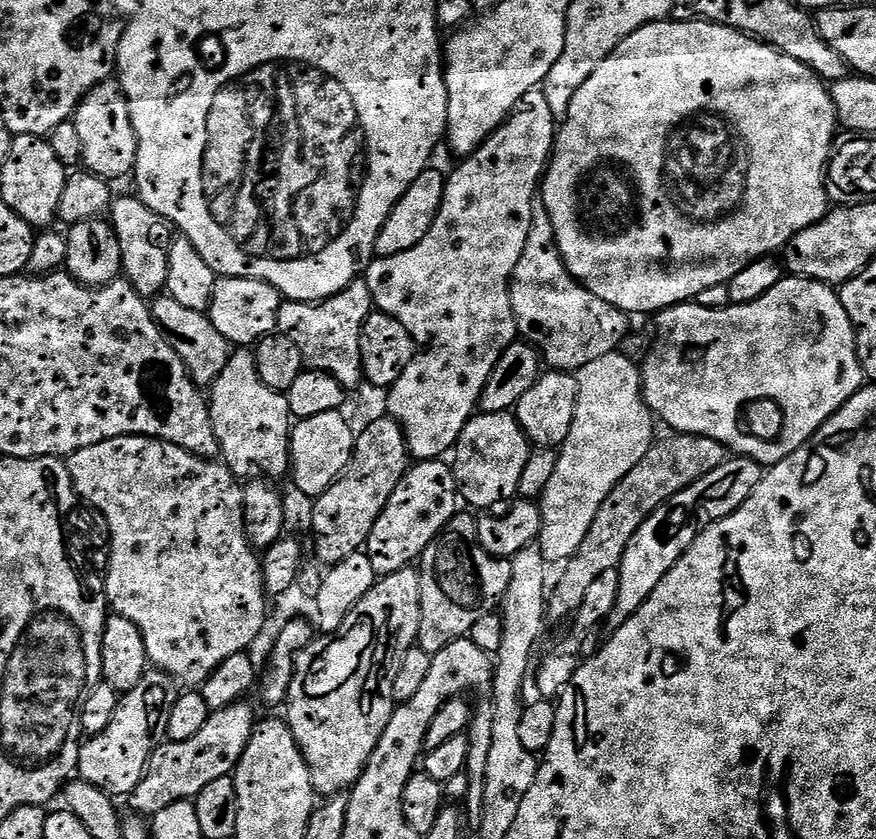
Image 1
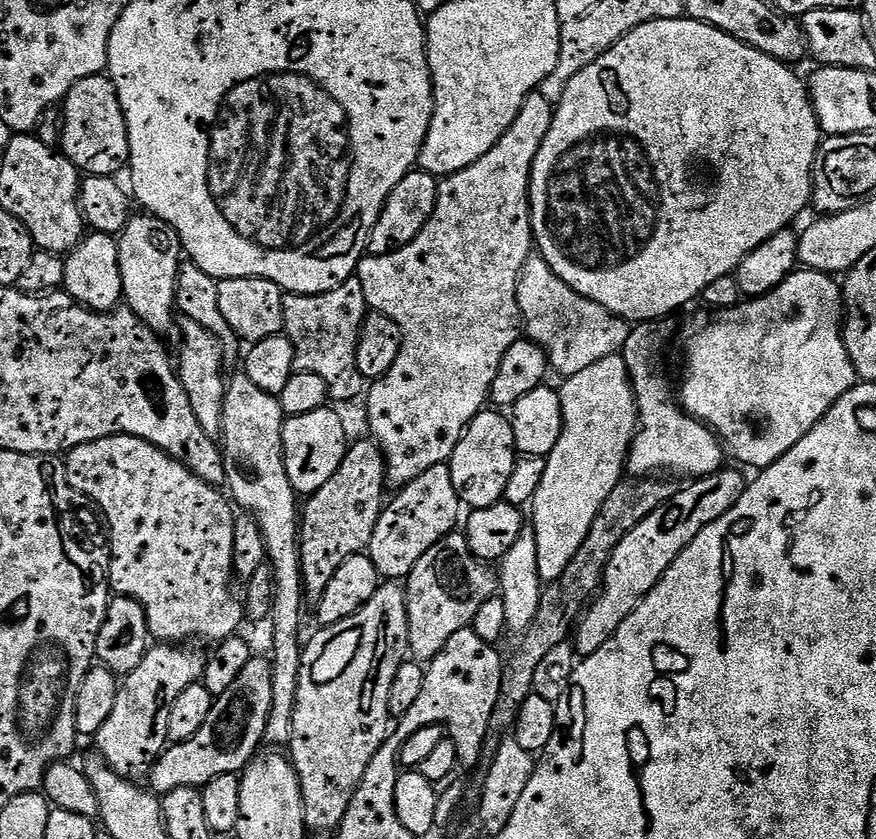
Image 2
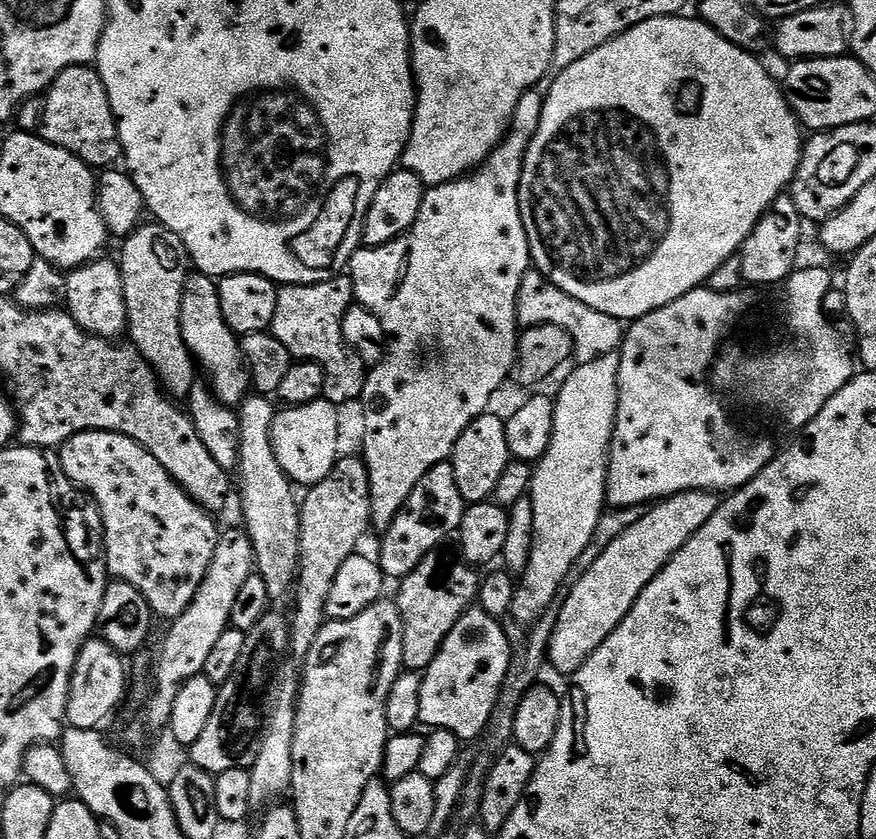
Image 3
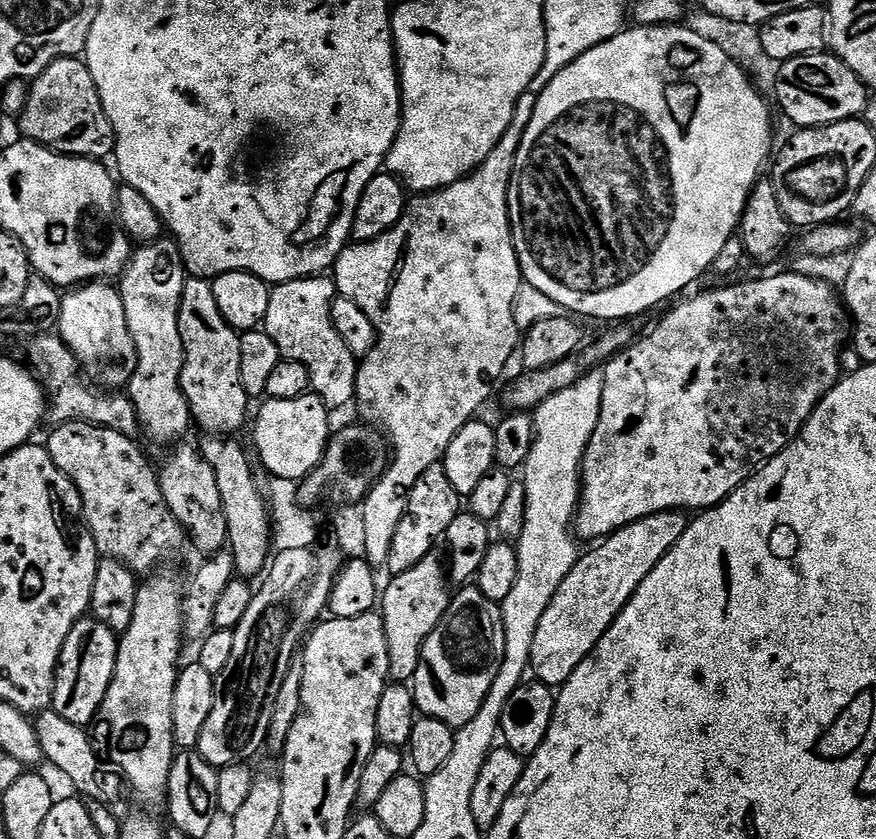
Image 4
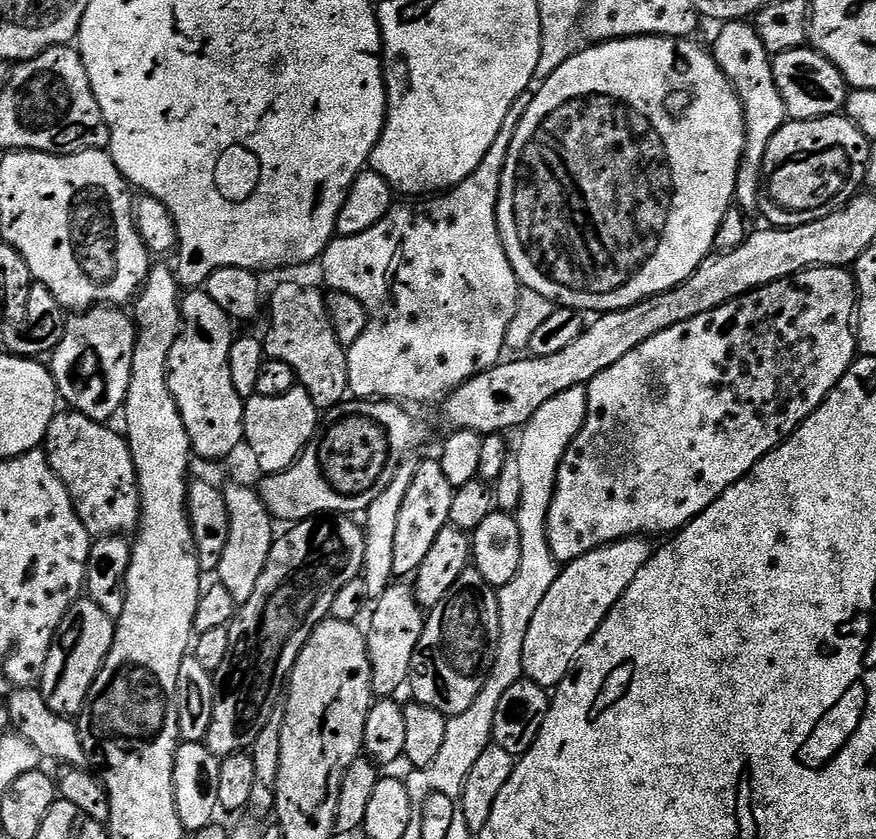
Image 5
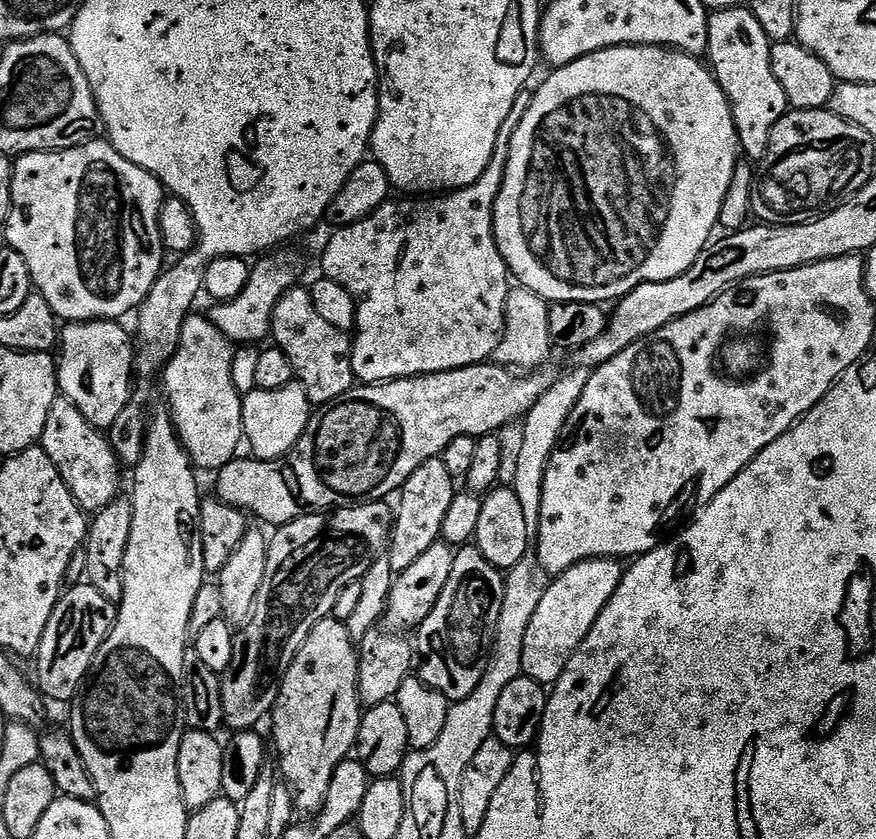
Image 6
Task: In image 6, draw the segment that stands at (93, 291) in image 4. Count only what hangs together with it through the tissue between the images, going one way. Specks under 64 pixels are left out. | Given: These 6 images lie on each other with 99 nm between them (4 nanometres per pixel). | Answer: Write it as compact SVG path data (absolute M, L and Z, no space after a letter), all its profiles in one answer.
M114 320L72 322L58 336L59 391L101 430L111 428L134 391L134 340L122 325Z

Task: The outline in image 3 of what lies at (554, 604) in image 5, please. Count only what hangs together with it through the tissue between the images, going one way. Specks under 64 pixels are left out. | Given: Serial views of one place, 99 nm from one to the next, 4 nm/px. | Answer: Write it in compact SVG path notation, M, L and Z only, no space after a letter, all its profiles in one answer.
M680 492L667 500L653 503L581 576L575 577L572 589L559 601L556 625L548 643L547 663L564 678L571 678L585 662L614 634L614 630L630 614L634 602L646 590L648 583L659 574L682 546L720 509L722 500L714 492Z

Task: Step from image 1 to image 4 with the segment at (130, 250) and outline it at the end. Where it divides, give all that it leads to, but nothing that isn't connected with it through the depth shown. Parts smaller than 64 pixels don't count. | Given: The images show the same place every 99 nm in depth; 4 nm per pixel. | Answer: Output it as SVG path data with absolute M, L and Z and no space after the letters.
M161 238L137 247L118 280L122 306L126 306L126 326L130 326L130 338L134 338L136 347L136 369L126 394L136 407L143 435L167 446L183 441L188 427L191 429L194 424L180 385L184 347L178 330L178 314L185 279L180 245L175 239Z

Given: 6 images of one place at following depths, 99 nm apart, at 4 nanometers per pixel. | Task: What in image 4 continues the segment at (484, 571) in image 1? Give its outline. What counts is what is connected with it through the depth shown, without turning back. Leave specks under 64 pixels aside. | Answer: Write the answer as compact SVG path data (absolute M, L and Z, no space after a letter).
M433 554L422 558L418 566L410 566L410 570L392 576L385 588L383 585L382 595L378 600L378 612L384 617L386 626L386 642L390 650L388 674L393 681L411 681L412 675L418 670L426 638L430 638L448 609L450 576L446 571L445 561L441 557L440 561L438 556Z

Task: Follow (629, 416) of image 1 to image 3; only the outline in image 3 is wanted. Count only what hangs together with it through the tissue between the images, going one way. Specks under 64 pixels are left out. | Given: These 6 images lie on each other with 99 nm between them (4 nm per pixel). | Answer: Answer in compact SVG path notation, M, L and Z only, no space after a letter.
M620 353L602 354L602 358L576 364L573 369L560 393L555 393L550 446L532 474L534 542L530 562L519 577L510 613L511 619L523 626L535 624L547 608L557 603L565 587L564 579L572 576L572 567L582 550L590 546L590 538L594 538L594 530L606 511L604 490L608 477L608 447L612 445L618 406L616 375L620 369Z

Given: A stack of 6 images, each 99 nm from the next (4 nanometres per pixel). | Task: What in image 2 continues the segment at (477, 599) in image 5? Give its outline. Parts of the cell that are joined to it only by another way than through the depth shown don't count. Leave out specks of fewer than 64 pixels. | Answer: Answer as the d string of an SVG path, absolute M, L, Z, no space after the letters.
M472 626L458 630L458 634L454 634L454 638L450 638L450 642L446 642L446 646L442 646L440 653L427 665L422 695L418 697L418 702L414 702L414 706L410 706L410 710L406 710L404 716L399 717L397 724L400 725L397 728L395 725L394 734L389 735L385 740L383 751L389 752L392 758L399 757L400 748L412 734L431 724L439 724L446 726L447 735L456 741L460 764L477 765L482 758L483 742L486 741L487 730L489 730L490 716L494 713L495 703L498 702L506 667L505 657L500 657L496 647L495 643L483 640Z

